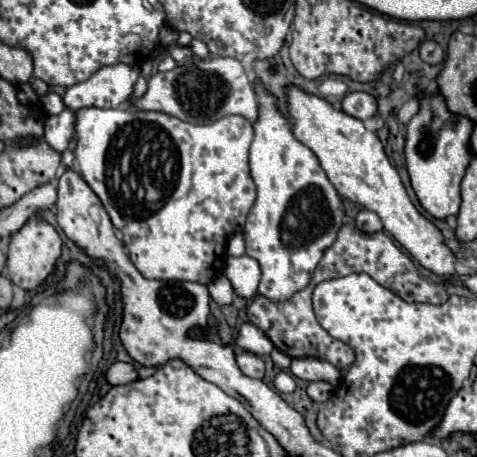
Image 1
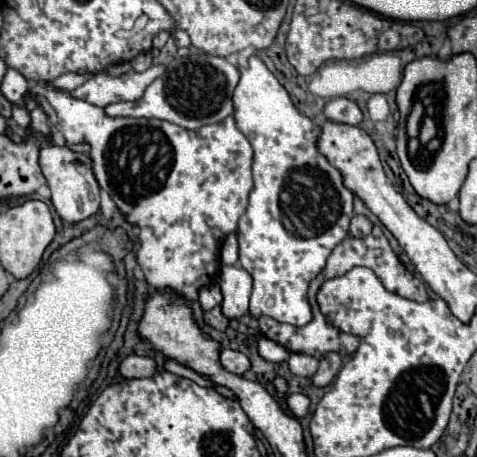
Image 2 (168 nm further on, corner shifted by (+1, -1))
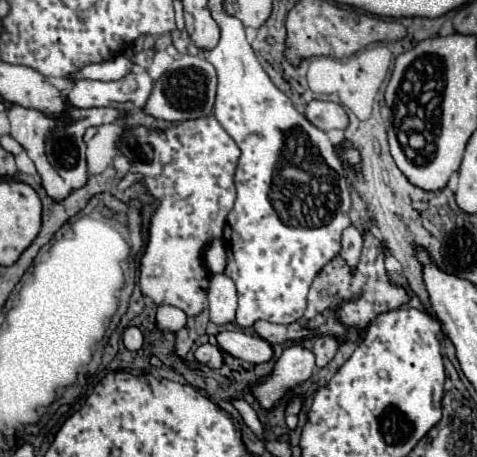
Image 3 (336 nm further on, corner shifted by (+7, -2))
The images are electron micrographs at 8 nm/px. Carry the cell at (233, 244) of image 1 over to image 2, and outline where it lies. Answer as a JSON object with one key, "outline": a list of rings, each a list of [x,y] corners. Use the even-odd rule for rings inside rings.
{"outline":[[[231,233],[231,235],[225,237],[225,241],[221,245],[219,259],[221,259],[221,265],[235,265],[237,257],[239,257],[239,253],[237,253],[237,237]]]}

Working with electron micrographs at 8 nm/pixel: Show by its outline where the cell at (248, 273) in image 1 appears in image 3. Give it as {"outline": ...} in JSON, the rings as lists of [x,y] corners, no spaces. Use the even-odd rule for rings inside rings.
{"outline":[[[213,274],[207,290],[209,298],[209,312],[211,322],[223,326],[235,322],[235,310],[237,310],[237,288],[233,286],[233,280],[225,274]]]}

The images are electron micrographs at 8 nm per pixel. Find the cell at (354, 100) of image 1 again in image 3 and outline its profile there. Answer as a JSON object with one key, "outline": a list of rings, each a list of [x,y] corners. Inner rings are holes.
{"outline":[[[313,100],[309,102],[307,106],[307,112],[305,112],[307,120],[311,124],[315,124],[319,130],[327,132],[327,130],[345,130],[349,126],[349,116],[347,112],[343,110],[341,104],[335,104],[335,102],[321,102],[321,100]]]}

